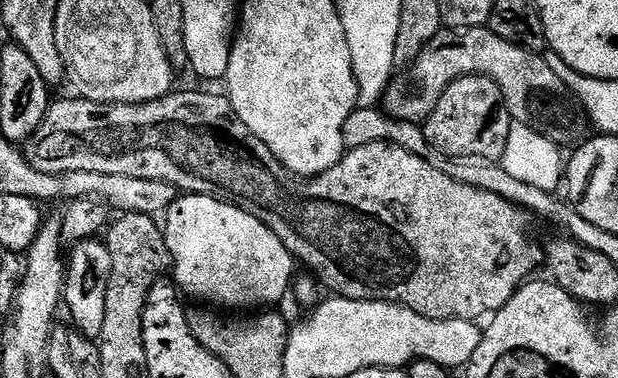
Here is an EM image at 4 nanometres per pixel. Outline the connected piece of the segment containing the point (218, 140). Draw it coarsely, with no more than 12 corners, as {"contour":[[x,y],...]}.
{"contour":[[224,95],[54,99],[52,176],[228,200],[322,289],[498,312],[534,217],[403,146],[302,178]]}

